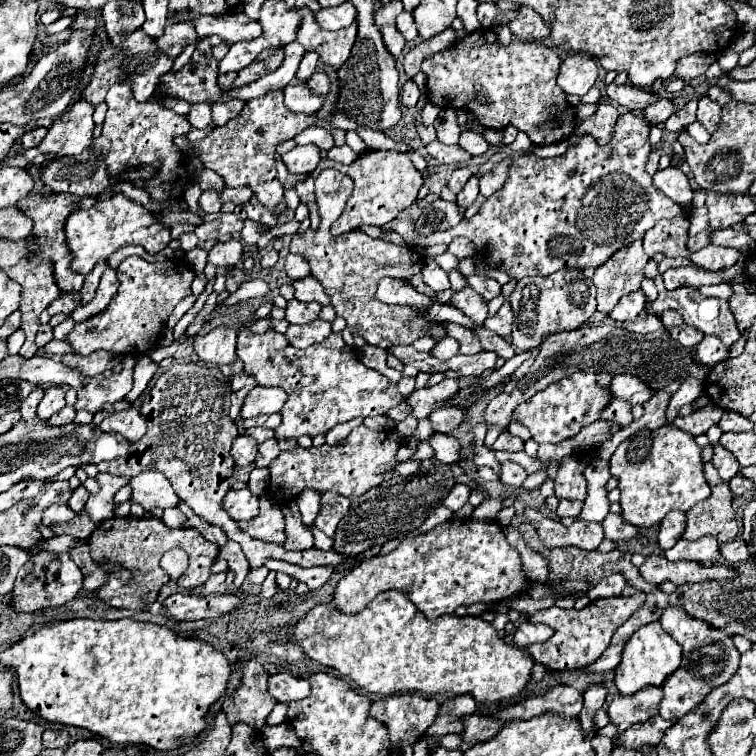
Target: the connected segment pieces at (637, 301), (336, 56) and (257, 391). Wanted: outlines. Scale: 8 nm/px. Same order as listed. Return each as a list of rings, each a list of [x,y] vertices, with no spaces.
[[[642,290],[634,292],[634,294],[628,294],[624,296],[616,306],[614,310],[608,314],[608,318],[616,320],[616,322],[626,322],[626,320],[636,320],[638,314],[644,310],[646,306],[646,294]]]
[[[306,8],[304,24],[298,30],[296,40],[308,52],[318,52],[324,64],[332,68],[340,68],[348,60],[352,44],[356,40],[356,24],[350,24],[348,28],[342,28],[338,32],[326,32],[316,24],[312,12]]]
[[[256,386],[248,392],[248,396],[244,398],[244,406],[240,410],[242,418],[254,418],[260,414],[272,414],[272,412],[280,412],[280,408],[286,402],[286,392],[282,388],[262,388]]]

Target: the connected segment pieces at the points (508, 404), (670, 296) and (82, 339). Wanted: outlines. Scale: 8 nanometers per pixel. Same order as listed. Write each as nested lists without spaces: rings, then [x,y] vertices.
[[[602,324],[602,326],[582,326],[572,332],[556,332],[548,336],[542,346],[540,354],[536,356],[534,364],[526,372],[526,376],[516,384],[516,388],[506,394],[498,394],[486,408],[484,422],[488,426],[508,426],[512,420],[512,412],[524,402],[530,400],[536,392],[548,388],[550,384],[562,380],[564,376],[572,376],[574,372],[610,372],[610,374],[638,374],[642,382],[646,382],[654,390],[666,390],[668,394],[674,394],[680,384],[688,378],[700,378],[704,380],[708,374],[708,368],[696,366],[692,360],[692,354],[688,348],[682,348],[672,340],[668,330],[660,328],[660,332],[652,334],[636,334],[628,332],[624,328]]]
[[[656,276],[654,280],[660,296],[656,302],[652,302],[652,310],[656,312],[664,312],[664,310],[676,310],[678,314],[684,316],[684,322],[702,330],[704,334],[716,334],[726,346],[734,344],[740,334],[738,334],[738,328],[736,328],[736,320],[732,316],[732,310],[728,308],[728,300],[720,300],[720,298],[706,298],[698,292],[698,288],[678,288],[678,290],[666,290],[664,288],[664,282],[662,282],[662,276]]]
[[[128,256],[118,268],[118,280],[118,292],[106,310],[82,324],[76,324],[70,332],[66,342],[76,350],[76,354],[88,356],[96,350],[108,350],[124,356],[148,354],[156,346],[176,304],[192,294],[190,284],[194,280],[194,272],[180,258],[150,264],[140,256]]]

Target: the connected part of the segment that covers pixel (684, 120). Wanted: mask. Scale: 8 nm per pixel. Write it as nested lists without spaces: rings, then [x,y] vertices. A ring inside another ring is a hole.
[[[692,98],[684,108],[680,108],[676,114],[672,114],[664,122],[664,128],[670,130],[670,132],[684,130],[688,124],[692,124],[696,120],[696,108],[698,108],[698,98]]]

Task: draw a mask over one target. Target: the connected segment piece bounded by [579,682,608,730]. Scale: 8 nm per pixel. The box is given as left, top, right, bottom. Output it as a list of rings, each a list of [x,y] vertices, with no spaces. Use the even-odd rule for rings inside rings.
[[[602,682],[588,684],[586,692],[582,694],[583,708],[579,714],[579,720],[586,730],[590,730],[594,726],[594,714],[602,708],[606,694],[608,694],[608,690],[602,686]]]

